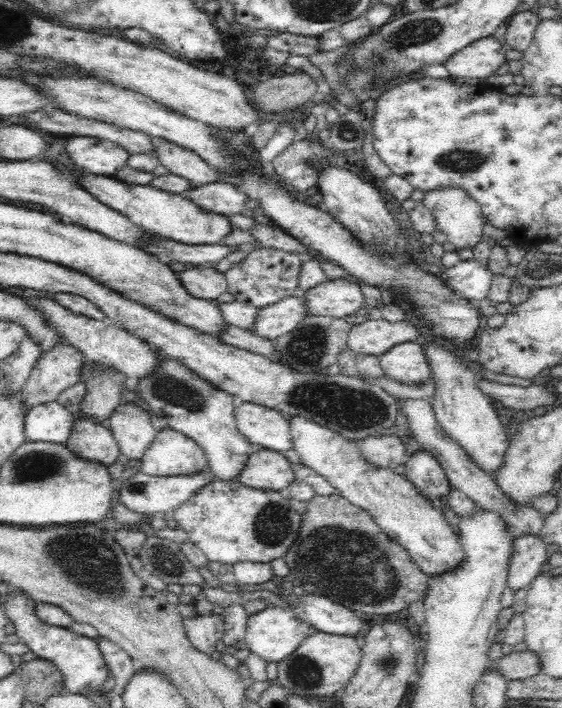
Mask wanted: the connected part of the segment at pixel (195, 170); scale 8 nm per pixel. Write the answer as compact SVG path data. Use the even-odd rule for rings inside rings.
M151 138L152 150L172 174L185 178L192 186L218 181L218 173L193 150L160 138Z

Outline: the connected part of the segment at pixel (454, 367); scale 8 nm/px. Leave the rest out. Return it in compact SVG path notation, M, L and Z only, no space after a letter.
M430 336L421 343L428 361L431 379L435 384L433 398L430 400L432 411L444 432L468 453L468 457L481 470L492 476L504 464L510 440L507 439L505 429L498 419L495 405L490 403L490 399L476 385L478 375L464 365L462 358L451 351L444 350L443 343L441 339Z

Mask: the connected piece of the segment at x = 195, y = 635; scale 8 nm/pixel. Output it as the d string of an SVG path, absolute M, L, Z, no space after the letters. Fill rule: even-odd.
M197 615L195 618L183 618L186 636L198 651L212 656L216 642L224 636L224 627L220 615Z

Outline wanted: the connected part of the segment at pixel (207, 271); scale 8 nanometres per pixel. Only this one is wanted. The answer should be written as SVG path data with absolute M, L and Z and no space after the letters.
M196 266L180 272L177 278L194 298L217 300L228 288L225 274L212 267Z

